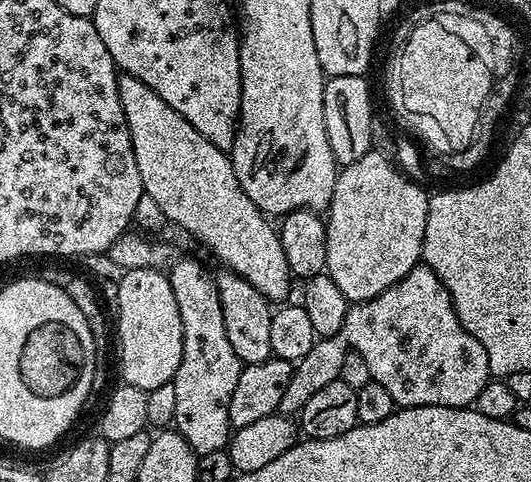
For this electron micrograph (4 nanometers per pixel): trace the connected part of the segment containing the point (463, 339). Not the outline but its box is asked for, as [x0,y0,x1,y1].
[279,263,491,415]

